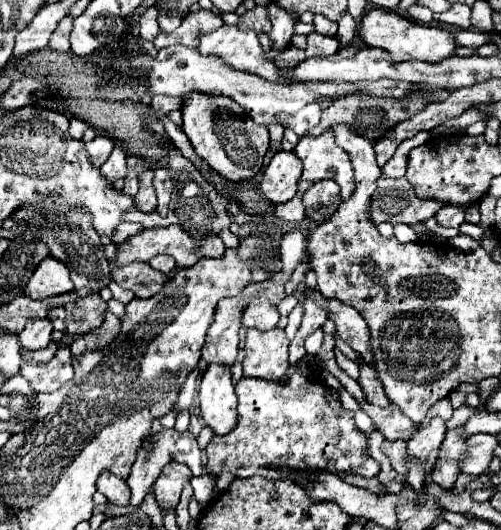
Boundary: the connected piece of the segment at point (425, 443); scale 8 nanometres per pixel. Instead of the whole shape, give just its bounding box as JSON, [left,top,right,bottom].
[407,417,445,475]

